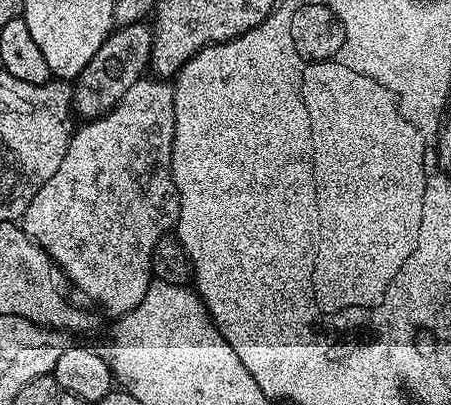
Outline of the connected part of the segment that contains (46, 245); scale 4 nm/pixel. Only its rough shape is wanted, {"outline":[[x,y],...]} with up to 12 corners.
{"outline":[[174,86],[71,136],[20,218],[113,315],[177,226]]}

